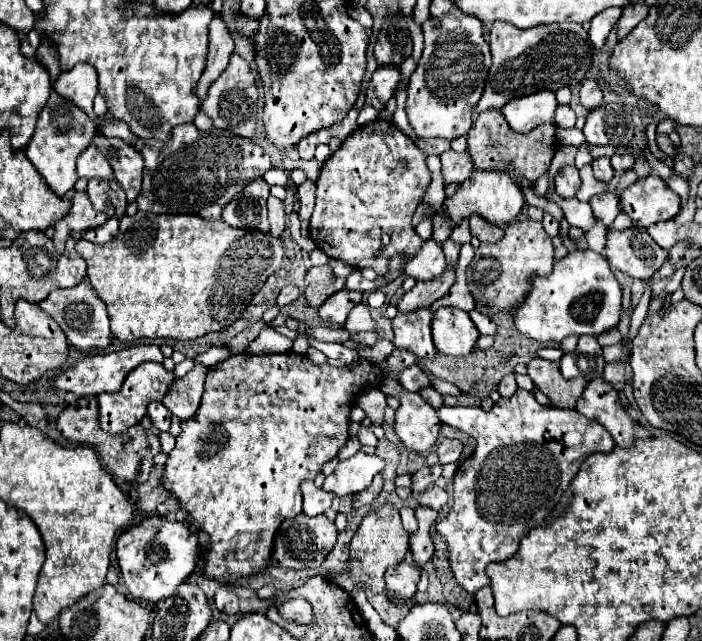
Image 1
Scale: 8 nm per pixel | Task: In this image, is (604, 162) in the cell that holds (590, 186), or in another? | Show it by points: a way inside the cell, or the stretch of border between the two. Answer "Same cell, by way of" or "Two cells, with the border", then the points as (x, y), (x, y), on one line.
Two cells, with the border (591, 164), (595, 179), (601, 180), (603, 181), (603, 183), (609, 183), (609, 181), (615, 175)

